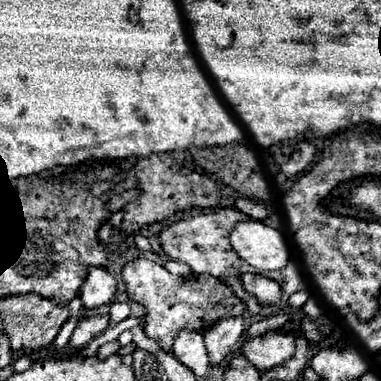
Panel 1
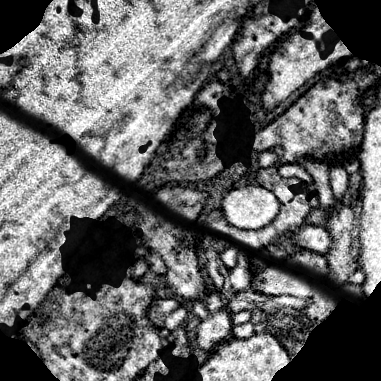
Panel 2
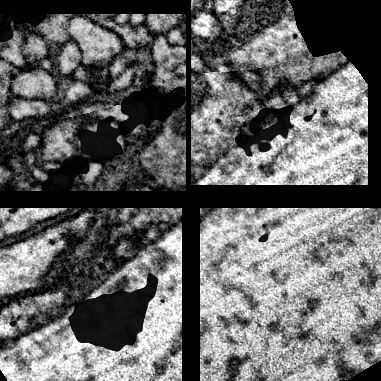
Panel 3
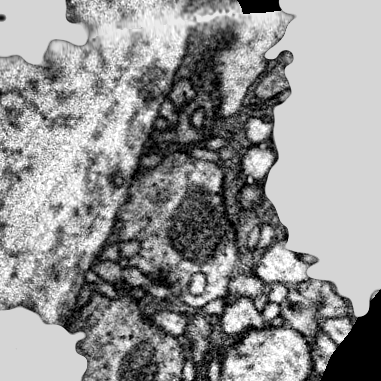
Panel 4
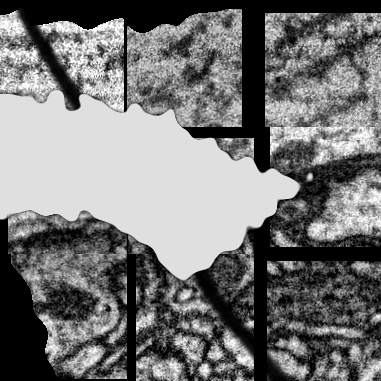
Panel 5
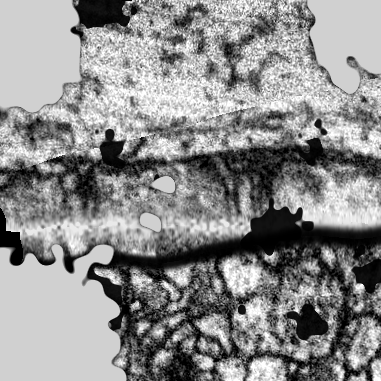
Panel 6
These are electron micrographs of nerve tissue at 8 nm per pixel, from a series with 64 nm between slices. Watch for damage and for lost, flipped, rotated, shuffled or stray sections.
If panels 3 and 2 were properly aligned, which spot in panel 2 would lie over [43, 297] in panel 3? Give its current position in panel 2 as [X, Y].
[261, 41]

